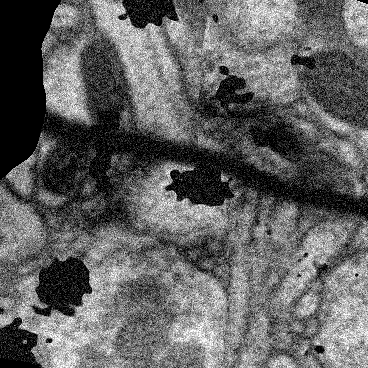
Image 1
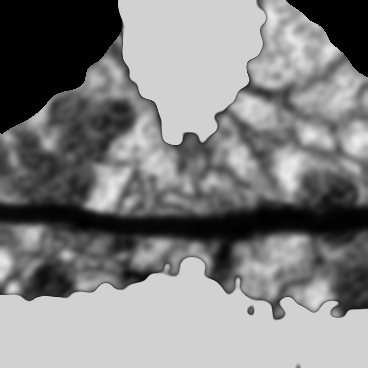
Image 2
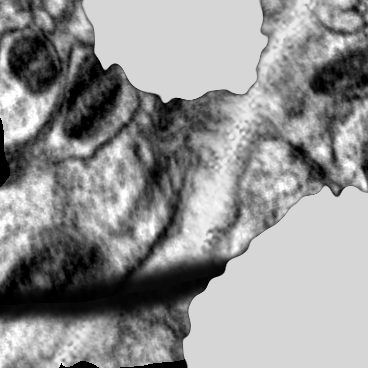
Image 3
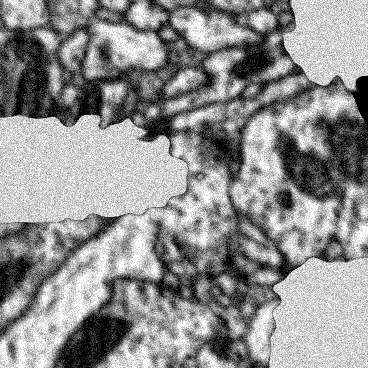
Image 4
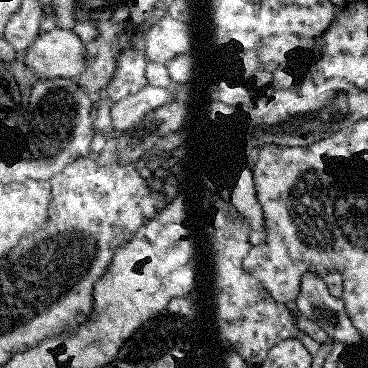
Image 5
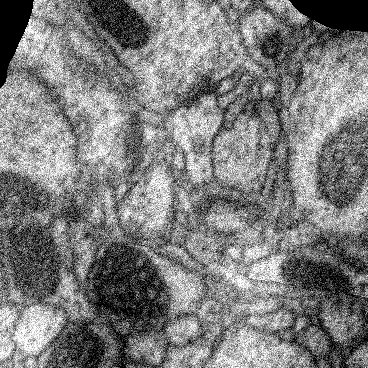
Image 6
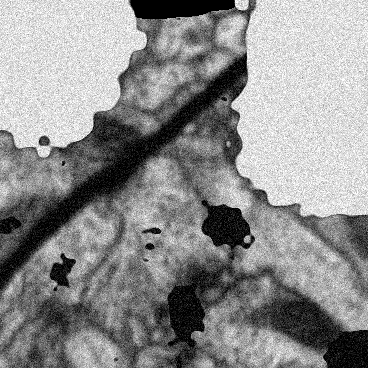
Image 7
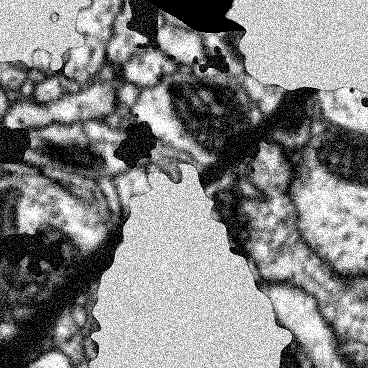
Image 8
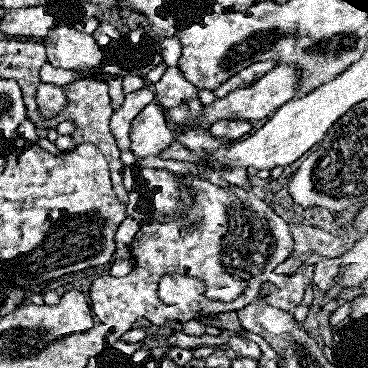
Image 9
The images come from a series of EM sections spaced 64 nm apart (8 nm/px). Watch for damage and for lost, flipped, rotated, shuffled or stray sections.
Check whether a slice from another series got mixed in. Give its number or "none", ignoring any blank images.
9

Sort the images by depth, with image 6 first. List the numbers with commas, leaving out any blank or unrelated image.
6, 8, 2, 1, 4, 7, 3, 5

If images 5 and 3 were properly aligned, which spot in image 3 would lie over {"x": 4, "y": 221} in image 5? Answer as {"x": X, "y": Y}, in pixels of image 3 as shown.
{"x": 12, "y": 218}

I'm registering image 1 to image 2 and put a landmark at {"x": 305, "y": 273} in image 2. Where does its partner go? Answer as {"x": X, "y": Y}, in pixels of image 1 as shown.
{"x": 277, "y": 52}

